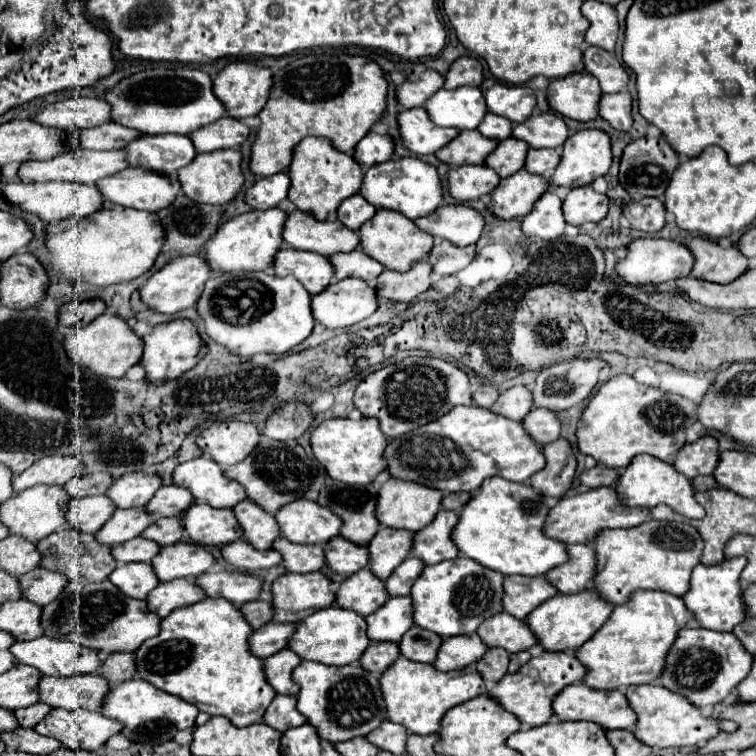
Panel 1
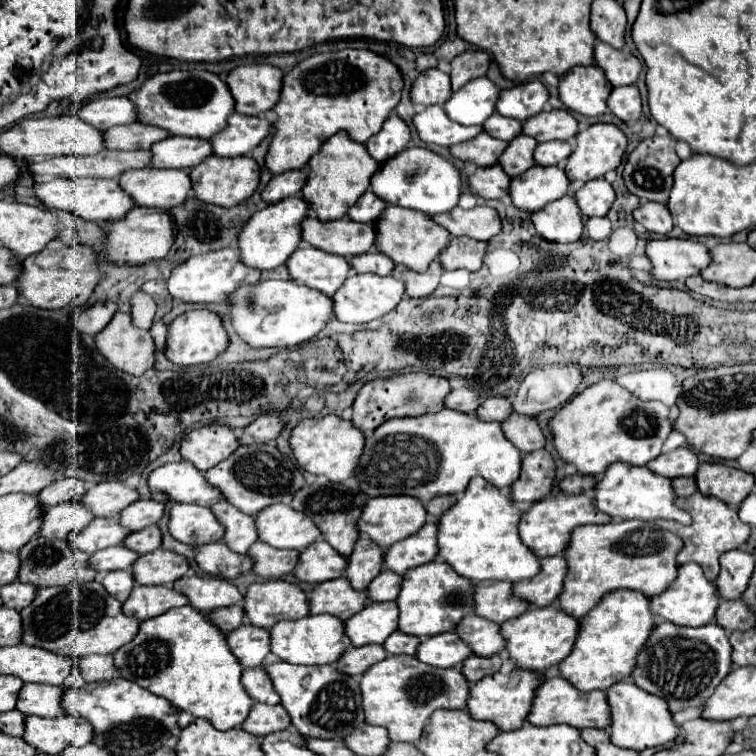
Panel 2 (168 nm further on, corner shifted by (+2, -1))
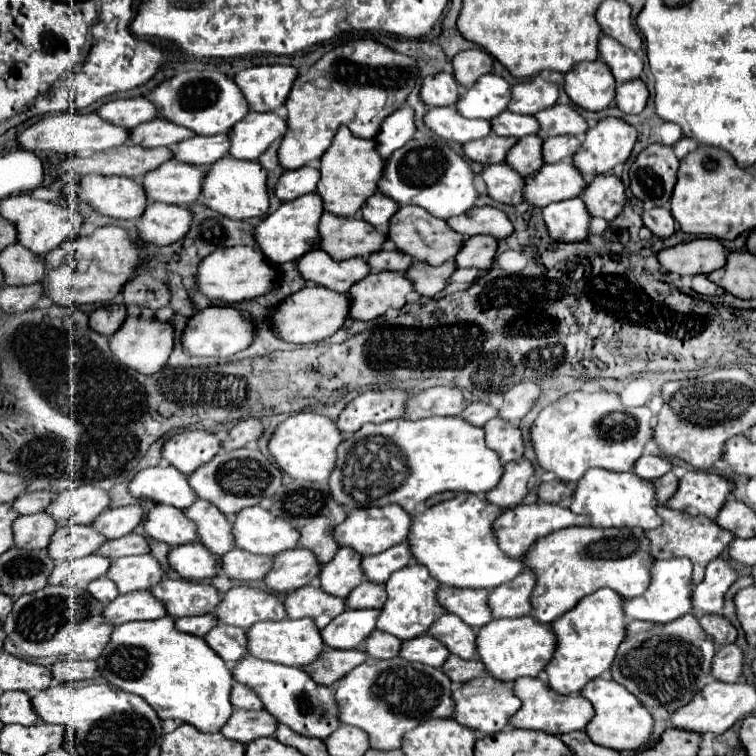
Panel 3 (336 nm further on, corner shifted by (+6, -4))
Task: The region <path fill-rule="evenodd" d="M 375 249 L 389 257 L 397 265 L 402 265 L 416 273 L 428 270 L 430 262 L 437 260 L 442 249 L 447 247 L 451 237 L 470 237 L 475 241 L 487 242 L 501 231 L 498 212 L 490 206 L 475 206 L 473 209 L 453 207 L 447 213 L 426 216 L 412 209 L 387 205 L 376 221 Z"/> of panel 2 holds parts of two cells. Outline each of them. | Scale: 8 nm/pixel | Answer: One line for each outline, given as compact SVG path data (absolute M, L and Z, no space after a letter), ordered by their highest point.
M387 205L376 221L375 249L389 257L397 265L402 265L416 273L428 270L430 262L437 260L442 249L447 247L451 235L432 218L412 209Z
M478 205L468 210L457 206L431 218L434 224L446 229L451 237L466 236L475 241L487 242L501 231L498 212L490 206Z

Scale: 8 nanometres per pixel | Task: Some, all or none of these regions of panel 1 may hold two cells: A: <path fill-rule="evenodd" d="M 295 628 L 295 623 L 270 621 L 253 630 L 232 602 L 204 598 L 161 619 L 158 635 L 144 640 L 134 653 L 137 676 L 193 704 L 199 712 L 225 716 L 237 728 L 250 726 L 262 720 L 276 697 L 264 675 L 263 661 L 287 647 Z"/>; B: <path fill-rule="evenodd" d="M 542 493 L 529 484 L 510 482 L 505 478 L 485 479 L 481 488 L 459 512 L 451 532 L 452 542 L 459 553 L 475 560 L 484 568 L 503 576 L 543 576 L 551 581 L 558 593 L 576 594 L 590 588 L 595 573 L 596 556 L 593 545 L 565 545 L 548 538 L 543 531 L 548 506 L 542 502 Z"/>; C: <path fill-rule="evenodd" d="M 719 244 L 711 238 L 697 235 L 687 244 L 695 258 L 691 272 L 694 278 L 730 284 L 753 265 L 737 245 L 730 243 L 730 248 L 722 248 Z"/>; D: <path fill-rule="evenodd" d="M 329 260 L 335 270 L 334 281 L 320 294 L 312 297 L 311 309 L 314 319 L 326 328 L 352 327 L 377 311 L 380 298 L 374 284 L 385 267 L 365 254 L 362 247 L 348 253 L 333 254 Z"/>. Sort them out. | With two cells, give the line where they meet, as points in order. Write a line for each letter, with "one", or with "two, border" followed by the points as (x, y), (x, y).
A: two, border (253, 630), (246, 639), (248, 648), (253, 655), (263, 660)
B: two, border (566, 546), (567, 560), (544, 574)
C: one
D: two, border (334, 279), (355, 276), (373, 284)

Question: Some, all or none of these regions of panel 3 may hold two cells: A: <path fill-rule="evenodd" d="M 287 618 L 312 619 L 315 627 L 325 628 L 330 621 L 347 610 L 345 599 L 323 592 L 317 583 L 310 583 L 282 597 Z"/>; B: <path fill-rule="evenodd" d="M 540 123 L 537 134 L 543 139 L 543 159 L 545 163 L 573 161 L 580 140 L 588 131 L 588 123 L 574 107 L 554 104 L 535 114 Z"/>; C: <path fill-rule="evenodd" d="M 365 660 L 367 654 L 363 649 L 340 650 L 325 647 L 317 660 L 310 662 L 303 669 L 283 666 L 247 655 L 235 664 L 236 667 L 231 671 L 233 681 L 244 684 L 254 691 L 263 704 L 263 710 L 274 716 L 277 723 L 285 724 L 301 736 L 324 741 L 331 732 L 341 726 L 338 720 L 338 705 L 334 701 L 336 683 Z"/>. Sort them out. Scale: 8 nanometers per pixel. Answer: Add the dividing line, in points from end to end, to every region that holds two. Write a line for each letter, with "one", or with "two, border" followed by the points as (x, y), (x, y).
A: one
B: two, border (580, 138), (577, 135), (561, 133), (543, 139)
C: two, border (303, 669), (316, 683), (335, 685)

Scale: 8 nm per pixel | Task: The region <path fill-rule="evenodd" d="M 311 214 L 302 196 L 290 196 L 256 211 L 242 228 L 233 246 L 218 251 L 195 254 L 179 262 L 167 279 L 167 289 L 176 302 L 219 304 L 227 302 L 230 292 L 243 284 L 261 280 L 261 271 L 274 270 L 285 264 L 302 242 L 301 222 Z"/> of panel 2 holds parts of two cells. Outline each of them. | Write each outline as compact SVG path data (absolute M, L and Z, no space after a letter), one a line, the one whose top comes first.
M290 196L278 203L268 205L261 211L256 211L242 228L239 229L234 246L239 250L239 260L243 265L261 271L274 270L285 264L290 254L302 242L301 222L311 214L302 196Z
M233 245L218 251L195 254L184 262L179 262L167 279L167 289L176 302L188 304L219 304L227 302L230 292L243 284L254 284L261 280L261 272L243 265L239 260L239 250Z

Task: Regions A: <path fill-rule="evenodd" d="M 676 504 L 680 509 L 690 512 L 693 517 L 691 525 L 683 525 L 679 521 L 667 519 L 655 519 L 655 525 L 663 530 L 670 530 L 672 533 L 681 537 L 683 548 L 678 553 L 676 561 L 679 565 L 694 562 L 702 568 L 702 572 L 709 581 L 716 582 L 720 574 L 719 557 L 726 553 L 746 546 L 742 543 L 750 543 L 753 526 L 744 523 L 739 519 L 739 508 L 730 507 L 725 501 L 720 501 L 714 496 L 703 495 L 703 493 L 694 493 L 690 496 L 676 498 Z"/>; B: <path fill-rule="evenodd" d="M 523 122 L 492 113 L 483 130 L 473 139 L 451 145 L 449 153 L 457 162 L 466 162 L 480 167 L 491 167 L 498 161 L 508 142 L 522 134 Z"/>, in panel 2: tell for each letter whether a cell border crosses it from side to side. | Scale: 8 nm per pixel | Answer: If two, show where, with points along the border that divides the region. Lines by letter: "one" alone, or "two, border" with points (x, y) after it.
A: one
B: two, border (483, 130), (495, 138), (507, 142)

